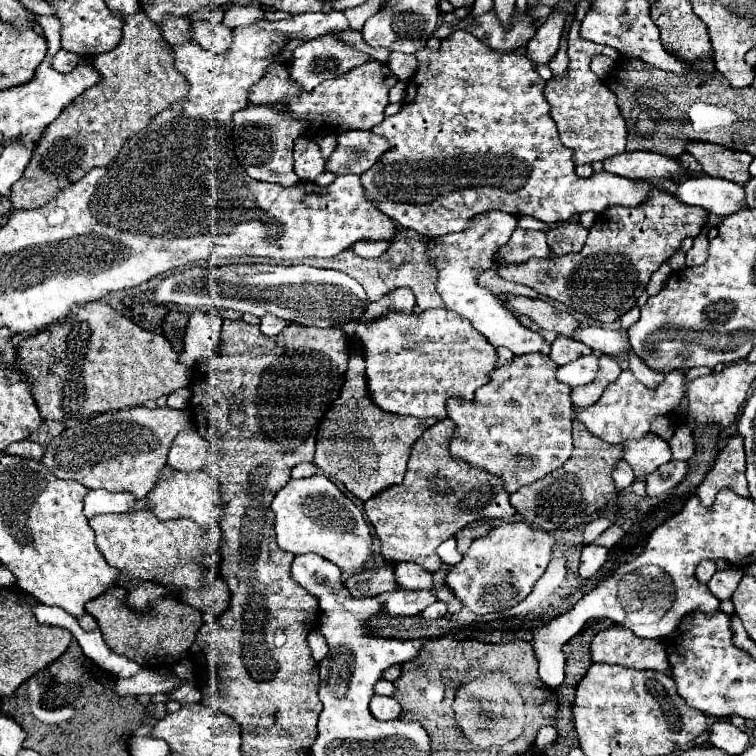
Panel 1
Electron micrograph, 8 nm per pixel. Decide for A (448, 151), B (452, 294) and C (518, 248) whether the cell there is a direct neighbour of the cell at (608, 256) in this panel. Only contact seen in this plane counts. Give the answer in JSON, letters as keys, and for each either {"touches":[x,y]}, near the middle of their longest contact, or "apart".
{"A":{"touches":[651,197]},"B":{"touches":[492,260]},"C":{"touches":[523,261]}}

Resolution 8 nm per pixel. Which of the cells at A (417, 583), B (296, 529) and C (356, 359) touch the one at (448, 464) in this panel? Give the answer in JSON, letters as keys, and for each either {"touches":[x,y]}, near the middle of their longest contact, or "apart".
{"A":{"touches":[417,564]},"B":{"touches":[369,523]},"C":{"touches":[405,471]}}

